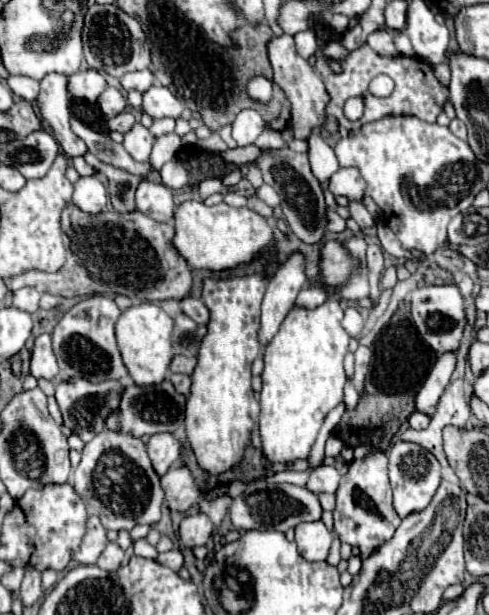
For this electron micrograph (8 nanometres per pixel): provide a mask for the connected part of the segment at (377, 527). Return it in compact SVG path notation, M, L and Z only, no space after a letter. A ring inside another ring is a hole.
M369 451L363 459L353 459L349 471L343 475L341 485L335 493L333 529L341 543L349 543L359 549L359 557L367 559L381 543L387 543L401 519L393 509L391 485L387 477L387 455L383 451Z

